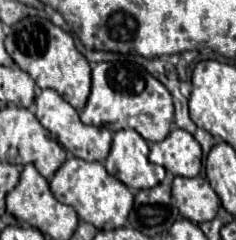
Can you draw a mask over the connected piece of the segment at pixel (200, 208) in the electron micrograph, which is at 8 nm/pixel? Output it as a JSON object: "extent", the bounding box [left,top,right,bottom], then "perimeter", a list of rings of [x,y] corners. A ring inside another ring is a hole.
{"extent":[172,176,220,224],"perimeter":[[[176,176],[172,184],[172,198],[180,214],[196,224],[208,222],[220,208],[220,198],[206,178],[182,178]]]}

